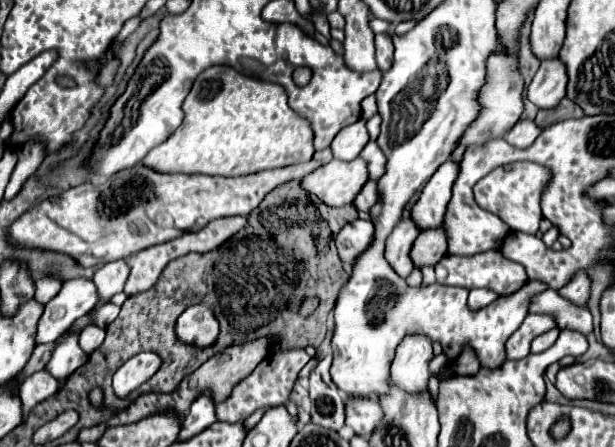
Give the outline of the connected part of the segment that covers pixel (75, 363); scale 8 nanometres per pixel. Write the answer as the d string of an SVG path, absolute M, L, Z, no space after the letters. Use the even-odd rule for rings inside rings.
M72 332L68 336L60 336L60 342L52 350L52 358L46 364L46 370L58 380L68 378L74 370L78 370L88 356L82 352L78 344L78 332Z

